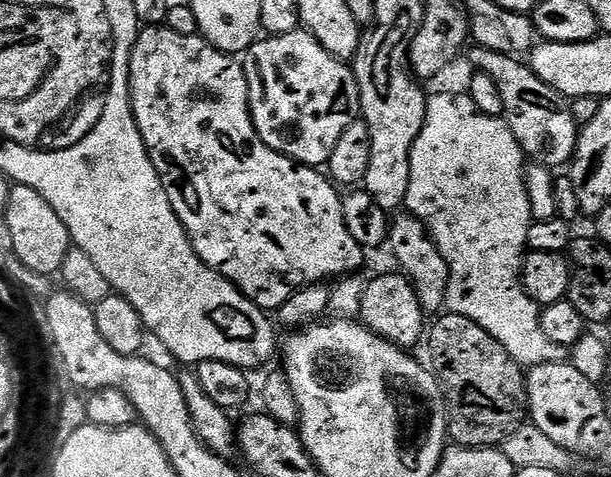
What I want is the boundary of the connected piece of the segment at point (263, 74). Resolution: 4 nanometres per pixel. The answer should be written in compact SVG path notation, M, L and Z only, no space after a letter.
M304 28L287 32L287 36L262 37L245 51L243 65L249 89L249 111L263 144L300 165L324 167L347 124L362 117L360 88L354 71L342 59L327 52L319 39Z

